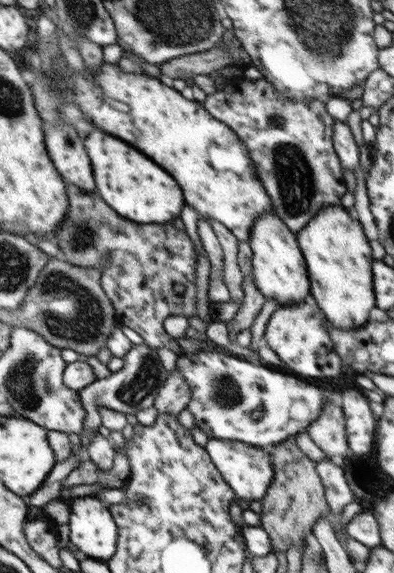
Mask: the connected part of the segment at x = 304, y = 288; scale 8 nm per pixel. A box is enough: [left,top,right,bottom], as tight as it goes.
[248,212,310,306]

